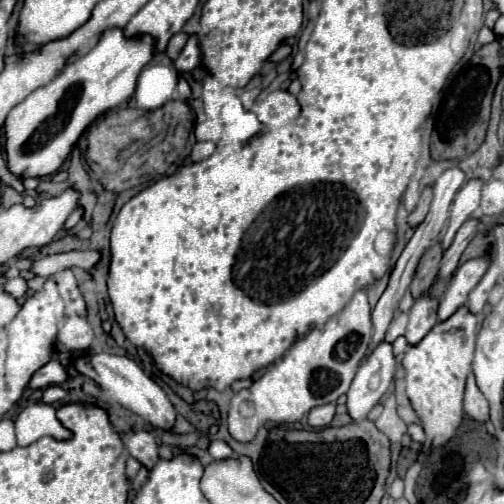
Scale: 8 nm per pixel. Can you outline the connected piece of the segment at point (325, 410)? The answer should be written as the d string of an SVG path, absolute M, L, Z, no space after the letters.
M328 403L324 407L314 407L308 413L308 423L312 427L326 427L326 425L330 425L330 421L334 417L334 411L336 411L336 403Z

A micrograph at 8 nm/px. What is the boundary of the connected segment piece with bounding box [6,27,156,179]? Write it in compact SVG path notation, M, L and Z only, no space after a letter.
M120 27L102 31L96 47L76 61L66 63L66 67L48 85L32 91L8 113L8 169L20 179L54 175L84 129L98 115L130 99L142 67L154 57L154 49L156 41L150 35L126 37Z

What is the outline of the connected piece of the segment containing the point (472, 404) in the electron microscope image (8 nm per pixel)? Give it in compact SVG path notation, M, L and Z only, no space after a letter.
M470 373L468 383L466 383L466 393L464 393L464 411L476 419L476 421L488 421L488 401L482 395L482 391L476 387L474 375Z

